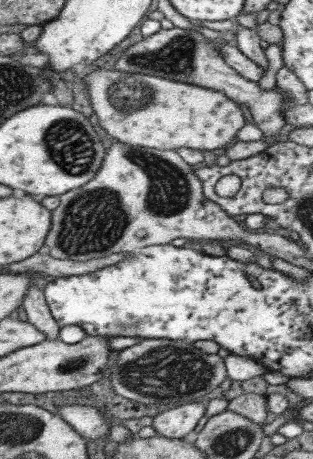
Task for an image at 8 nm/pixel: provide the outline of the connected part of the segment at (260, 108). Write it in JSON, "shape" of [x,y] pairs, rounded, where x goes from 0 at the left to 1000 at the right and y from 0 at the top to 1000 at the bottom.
{"shape":[[[556,59],[546,65],[511,63],[482,78],[457,83],[450,92],[412,100],[367,131],[358,150],[380,157],[498,166],[706,198],[764,231],[773,227],[789,231],[812,272],[837,288],[831,305],[869,316],[882,309],[879,301],[885,301],[891,283],[917,270],[904,259],[904,235],[914,224],[907,209],[888,200],[885,190],[834,198],[815,176],[783,174],[767,161],[757,161],[744,148],[712,135],[706,120],[687,111],[687,100],[674,100],[668,87],[639,68],[578,65],[578,61]]]}

